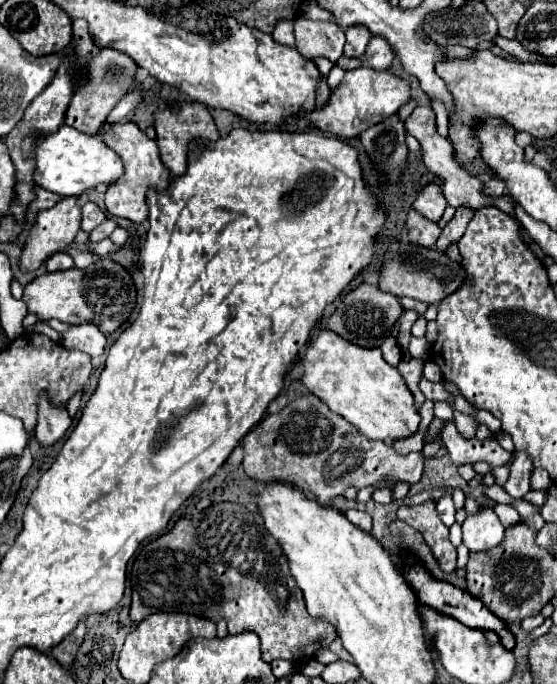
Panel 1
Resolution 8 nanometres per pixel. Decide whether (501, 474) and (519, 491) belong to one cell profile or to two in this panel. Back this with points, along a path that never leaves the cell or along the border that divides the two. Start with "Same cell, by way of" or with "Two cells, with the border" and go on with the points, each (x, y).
Two cells, with the border (503, 487), (506, 484), (506, 481), (508, 481), (508, 479), (510, 478), (510, 469), (512, 468), (512, 465), (514, 463), (515, 452)

